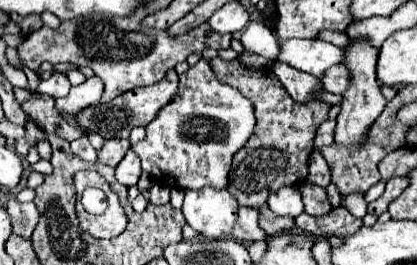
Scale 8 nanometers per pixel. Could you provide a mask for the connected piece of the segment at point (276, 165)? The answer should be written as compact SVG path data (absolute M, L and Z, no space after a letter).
M214 58L210 66L220 82L240 90L254 106L256 128L250 140L234 154L228 192L238 200L240 206L260 208L278 188L298 186L306 180L308 158L314 150L314 134L318 126L328 118L330 104L322 100L314 100L308 104L294 102L282 88L278 76L270 72L270 68L250 70L244 68L238 60L226 62L222 58Z

